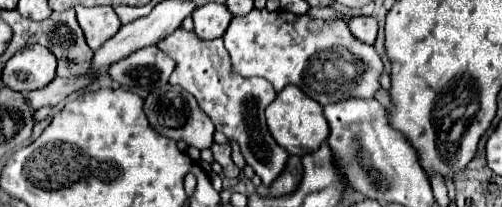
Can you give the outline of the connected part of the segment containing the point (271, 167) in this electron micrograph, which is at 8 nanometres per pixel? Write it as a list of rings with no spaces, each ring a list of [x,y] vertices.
[[[179,29],[171,33],[169,39],[161,41],[159,49],[165,51],[177,63],[169,83],[183,87],[197,99],[199,107],[211,117],[215,129],[239,143],[245,161],[255,169],[263,183],[269,185],[283,171],[285,161],[289,157],[289,153],[273,141],[265,125],[265,107],[277,95],[271,83],[259,77],[245,79],[241,75],[235,75],[231,71],[227,49],[223,47],[223,39],[203,41],[195,33]]]

